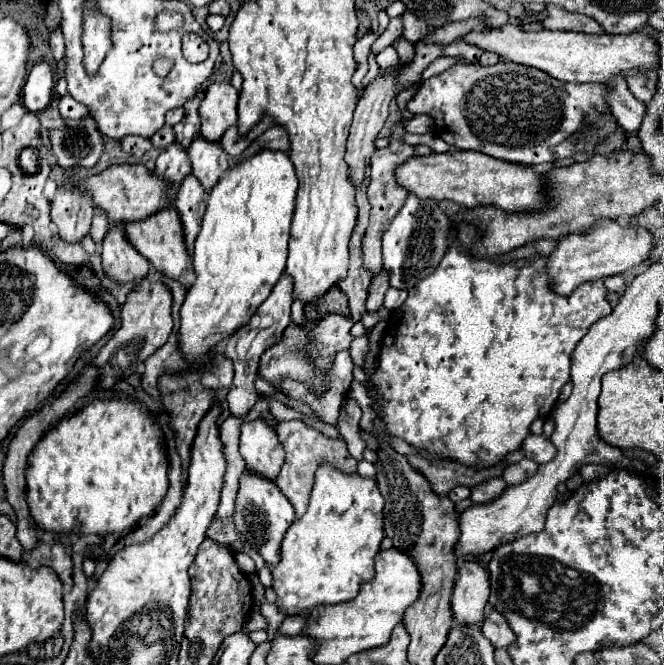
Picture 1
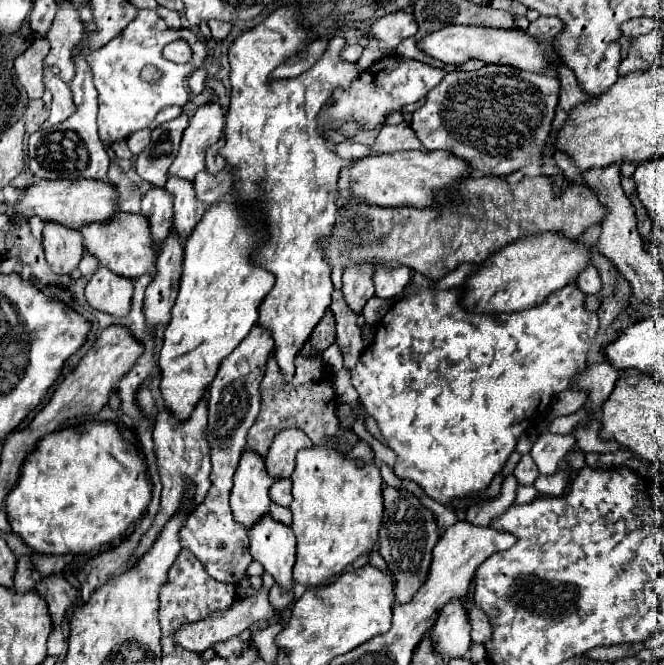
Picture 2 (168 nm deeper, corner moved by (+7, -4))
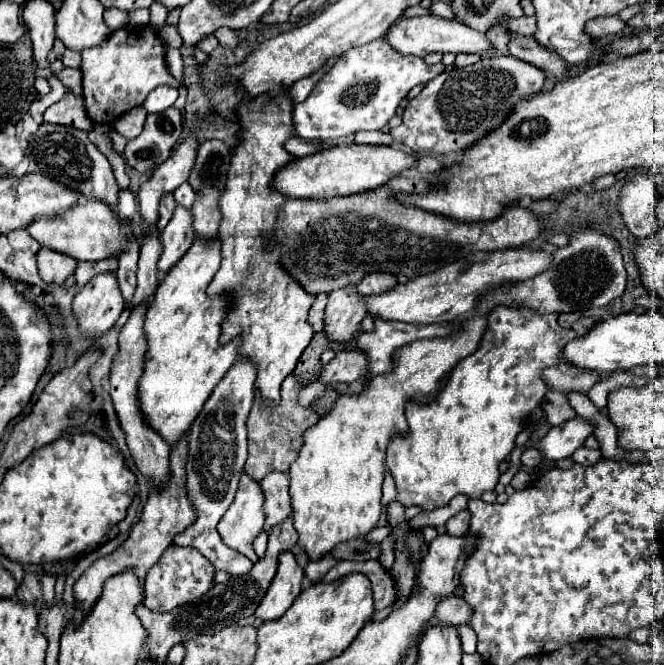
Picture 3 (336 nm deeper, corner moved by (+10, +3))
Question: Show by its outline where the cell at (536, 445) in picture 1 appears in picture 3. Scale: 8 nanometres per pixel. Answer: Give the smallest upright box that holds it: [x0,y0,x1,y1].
[538,417,592,461]

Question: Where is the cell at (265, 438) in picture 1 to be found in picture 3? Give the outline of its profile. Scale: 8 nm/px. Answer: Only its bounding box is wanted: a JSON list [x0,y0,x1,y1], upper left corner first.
[218,473,264,561]

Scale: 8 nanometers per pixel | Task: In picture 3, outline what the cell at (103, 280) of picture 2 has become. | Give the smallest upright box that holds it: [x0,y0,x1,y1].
[74,273,124,335]

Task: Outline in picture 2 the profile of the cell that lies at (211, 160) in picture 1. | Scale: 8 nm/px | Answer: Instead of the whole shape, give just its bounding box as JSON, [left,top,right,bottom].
[167,180,205,240]

